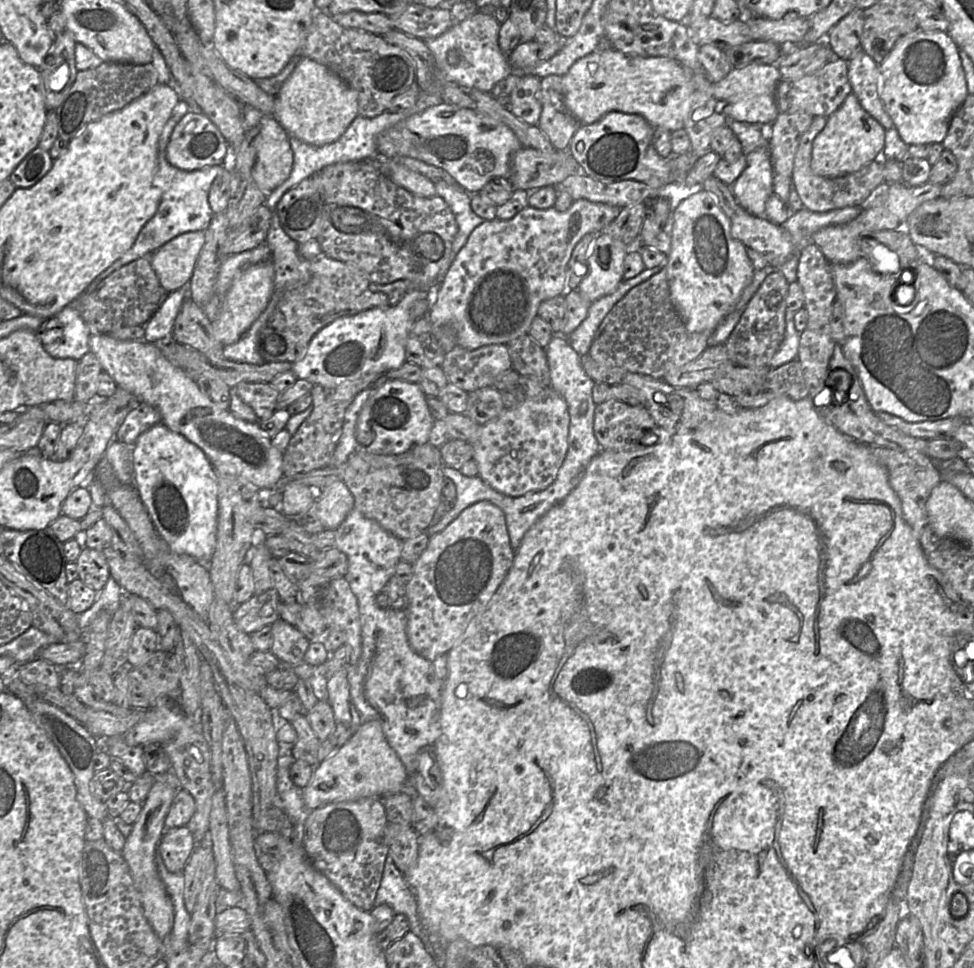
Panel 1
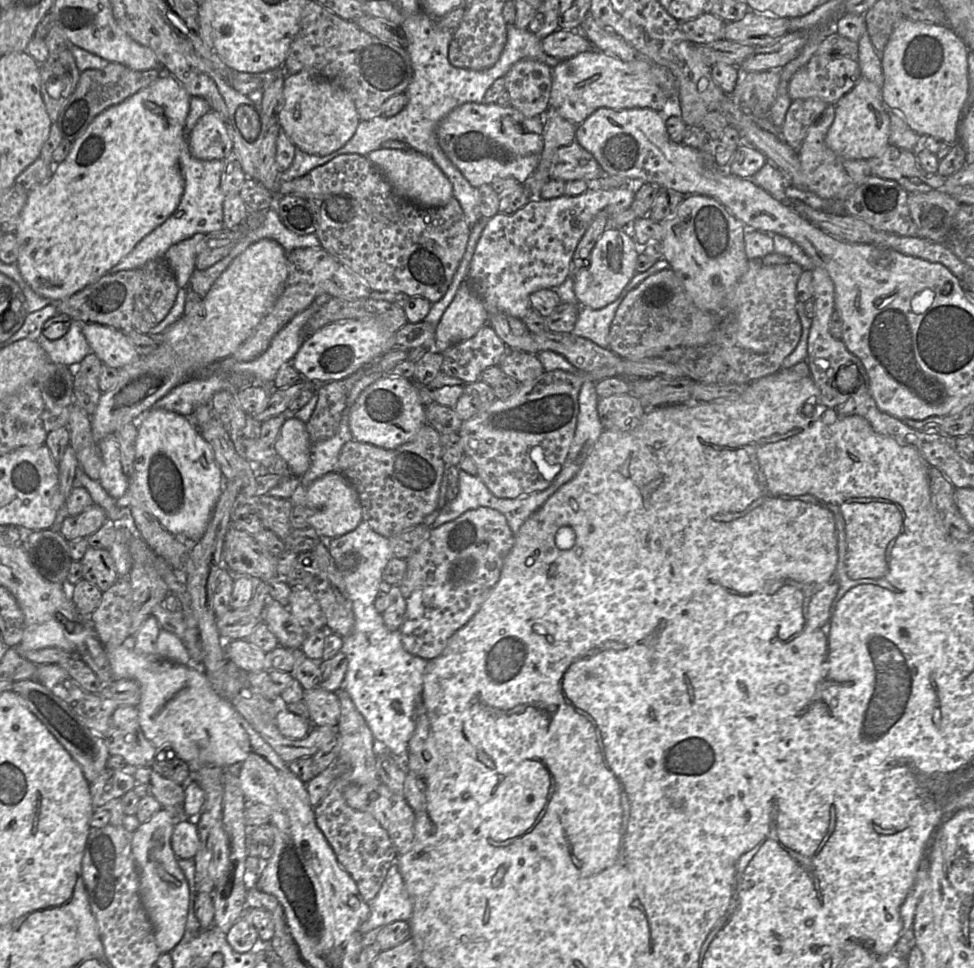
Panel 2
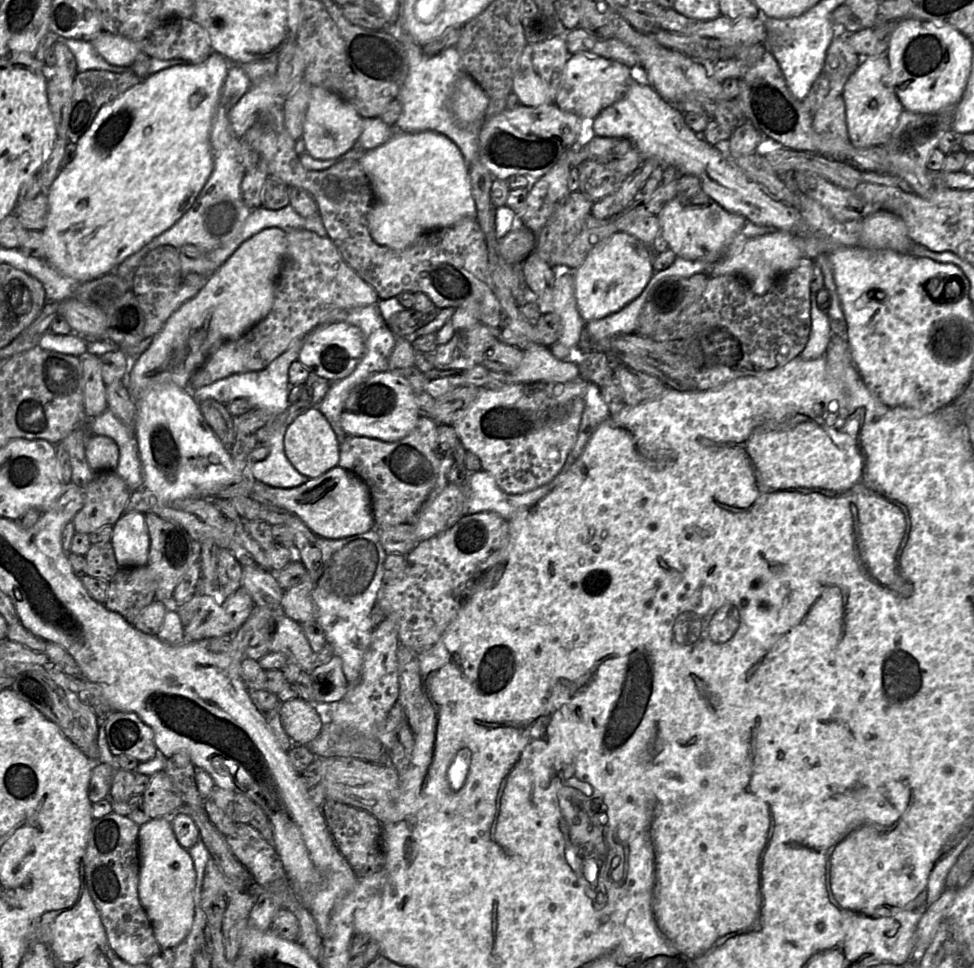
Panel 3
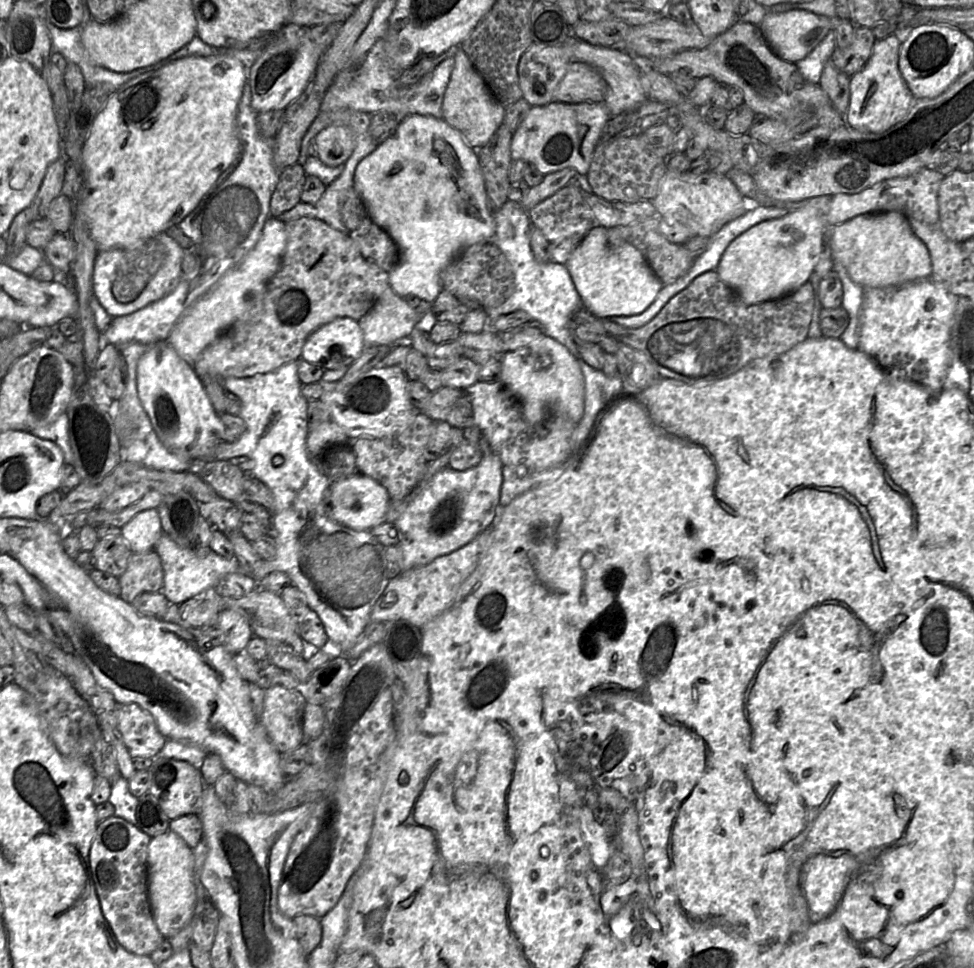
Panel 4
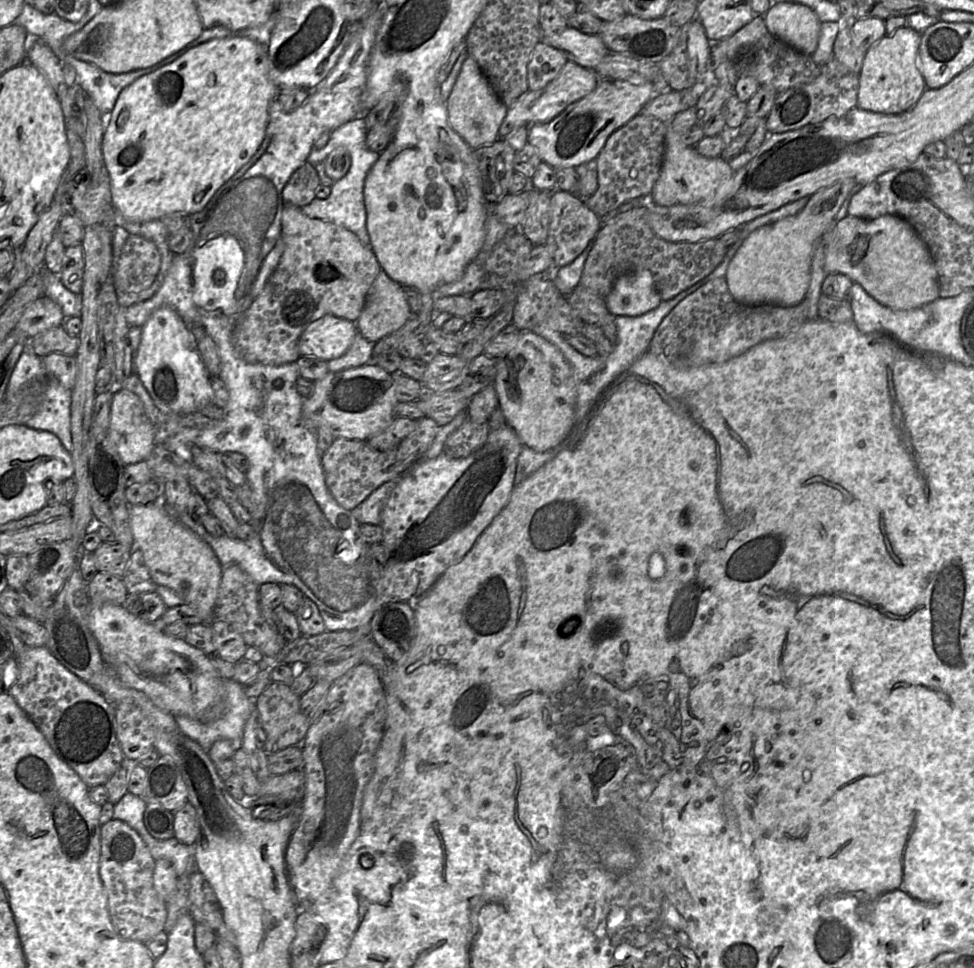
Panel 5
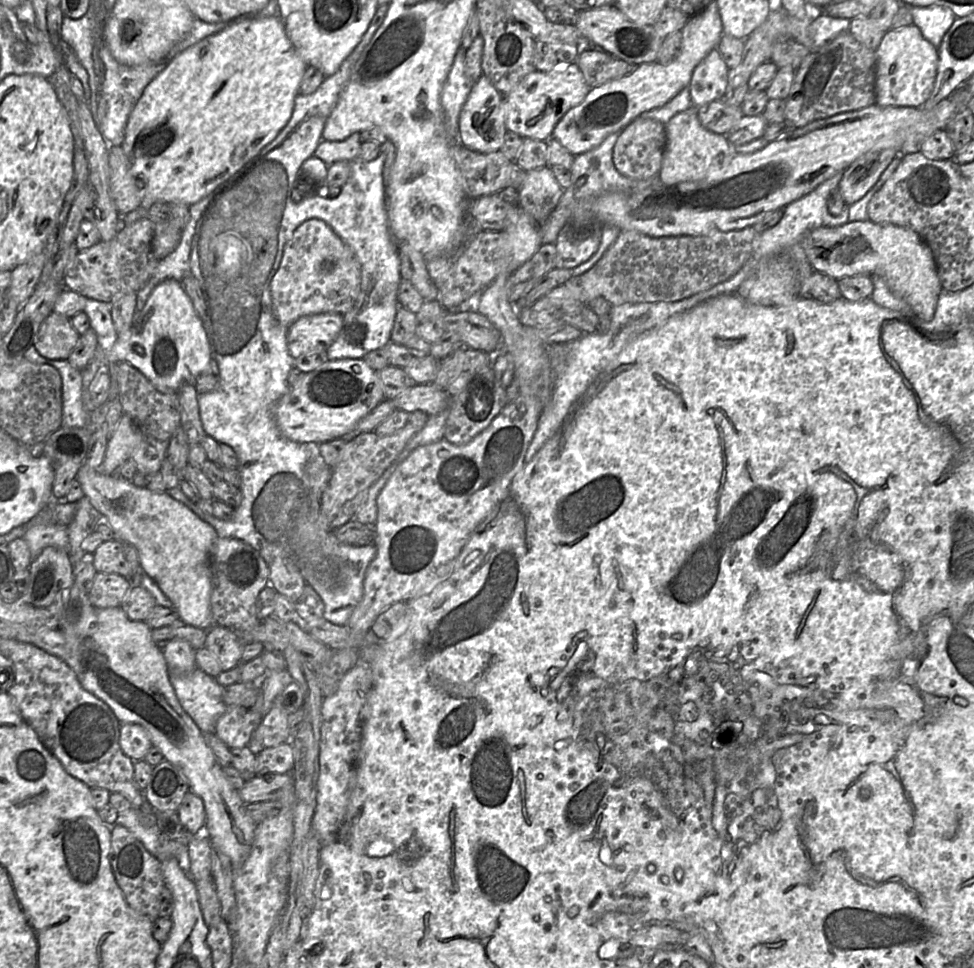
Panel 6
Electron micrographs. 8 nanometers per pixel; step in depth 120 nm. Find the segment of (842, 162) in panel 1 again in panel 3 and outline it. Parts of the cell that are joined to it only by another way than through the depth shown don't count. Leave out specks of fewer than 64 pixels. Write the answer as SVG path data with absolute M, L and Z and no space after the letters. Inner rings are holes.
M886 54L863 57L847 80L842 96L850 142L858 148L883 146L894 130L903 106L888 83L889 62Z

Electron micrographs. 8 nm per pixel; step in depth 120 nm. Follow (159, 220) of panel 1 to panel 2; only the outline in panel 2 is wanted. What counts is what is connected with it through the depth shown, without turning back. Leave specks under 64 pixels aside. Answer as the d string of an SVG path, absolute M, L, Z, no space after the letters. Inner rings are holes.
M191 97L184 126L183 148L179 157L184 178L184 190L177 208L161 225L142 238L131 252L113 266L107 274L141 268L151 260L162 258L170 246L188 239L194 234L208 234L223 229L223 202L225 195L221 190L220 180L224 160L197 159L192 156L187 143L187 136L196 122L209 111L211 111L211 107L206 100L201 97Z

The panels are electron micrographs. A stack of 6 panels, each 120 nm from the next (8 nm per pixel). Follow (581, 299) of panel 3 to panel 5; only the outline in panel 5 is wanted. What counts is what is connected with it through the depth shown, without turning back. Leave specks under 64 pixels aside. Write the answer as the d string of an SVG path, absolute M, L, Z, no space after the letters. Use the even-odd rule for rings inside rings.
M635 269L615 280L604 301L614 316L638 316L654 309L662 300L652 273L648 269Z

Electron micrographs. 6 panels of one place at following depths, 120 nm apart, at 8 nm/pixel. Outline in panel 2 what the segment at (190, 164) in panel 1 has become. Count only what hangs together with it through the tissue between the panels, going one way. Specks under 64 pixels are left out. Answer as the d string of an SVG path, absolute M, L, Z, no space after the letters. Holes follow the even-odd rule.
M215 111L204 114L187 136L189 150L200 160L224 160L233 148L227 125Z

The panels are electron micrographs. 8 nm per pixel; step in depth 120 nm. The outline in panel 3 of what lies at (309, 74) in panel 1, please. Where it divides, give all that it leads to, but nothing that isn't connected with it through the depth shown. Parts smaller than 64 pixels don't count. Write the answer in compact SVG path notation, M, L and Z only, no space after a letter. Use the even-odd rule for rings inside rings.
M312 86L301 135L305 151L319 160L341 156L355 146L362 133L362 122L363 117L352 105L322 87Z

